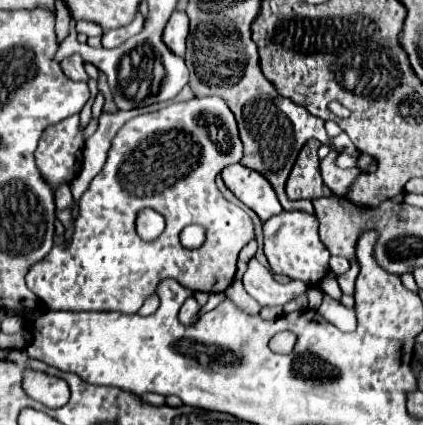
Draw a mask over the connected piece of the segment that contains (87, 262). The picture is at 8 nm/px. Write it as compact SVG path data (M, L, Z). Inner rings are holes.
M195 97L191 101L173 103L161 111L129 119L113 139L113 147L101 175L93 179L89 191L81 197L71 243L55 245L45 259L35 263L35 267L27 273L27 287L43 299L49 309L121 313L137 313L145 297L155 291L161 279L167 277L177 279L183 287L193 291L225 291L233 281L239 251L255 237L249 215L241 207L229 203L215 185L215 177L223 171L223 167L239 163L241 155L243 145L237 135L235 117L227 103L219 97ZM143 207L159 211L167 221L163 235L149 243L139 239L135 233L135 217ZM193 223L205 227L205 243L199 249L185 249L179 243L179 233Z

